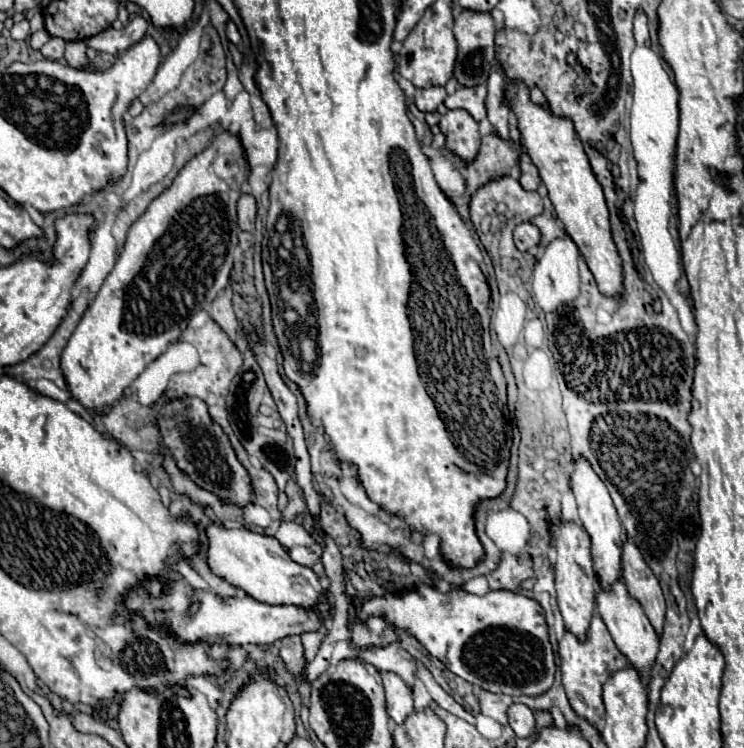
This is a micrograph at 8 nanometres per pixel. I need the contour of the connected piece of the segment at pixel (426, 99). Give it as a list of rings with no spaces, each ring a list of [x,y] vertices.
[[[429,87],[429,89],[417,89],[415,91],[415,105],[419,111],[435,111],[437,105],[443,103],[445,99],[445,89],[443,87]]]

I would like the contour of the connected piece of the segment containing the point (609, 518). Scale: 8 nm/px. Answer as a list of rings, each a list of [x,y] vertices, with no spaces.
[[[585,457],[575,459],[573,475],[571,475],[571,489],[577,499],[579,519],[591,537],[593,567],[599,575],[601,585],[609,587],[613,581],[617,581],[621,577],[621,533],[623,533],[623,527],[619,523],[617,509],[613,507],[613,501],[609,499],[609,491],[607,491],[605,483],[601,483],[599,475],[593,471],[593,467],[589,467],[589,461]]]

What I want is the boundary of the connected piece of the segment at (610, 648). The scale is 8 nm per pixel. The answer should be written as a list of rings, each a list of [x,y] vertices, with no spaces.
[[[595,615],[591,619],[587,637],[581,641],[571,631],[565,629],[565,635],[559,639],[559,657],[561,657],[561,677],[563,687],[567,691],[571,707],[585,719],[589,719],[593,725],[601,721],[601,715],[605,713],[603,701],[601,701],[601,687],[611,677],[611,673],[627,667],[625,655],[617,649],[615,641],[609,635],[609,629],[605,627],[603,619]]]

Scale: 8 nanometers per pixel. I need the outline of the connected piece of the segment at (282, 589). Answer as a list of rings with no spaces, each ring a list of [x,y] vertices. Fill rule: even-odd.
[[[221,523],[207,525],[205,533],[209,539],[209,569],[227,583],[243,589],[249,597],[271,605],[299,607],[313,607],[321,597],[327,597],[327,591],[319,585],[317,575],[309,567],[291,561],[291,557],[275,537],[261,535],[249,529],[229,529]]]

